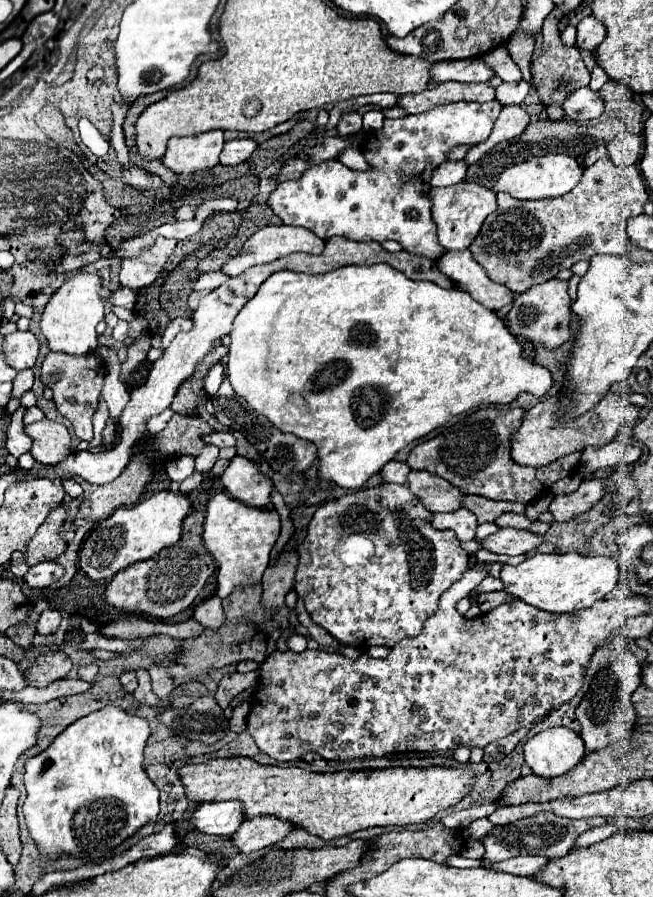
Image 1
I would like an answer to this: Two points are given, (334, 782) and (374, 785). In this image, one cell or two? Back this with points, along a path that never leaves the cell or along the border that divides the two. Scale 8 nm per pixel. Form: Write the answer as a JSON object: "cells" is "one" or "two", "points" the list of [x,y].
{"cells":"one","points":[[339,785]]}

